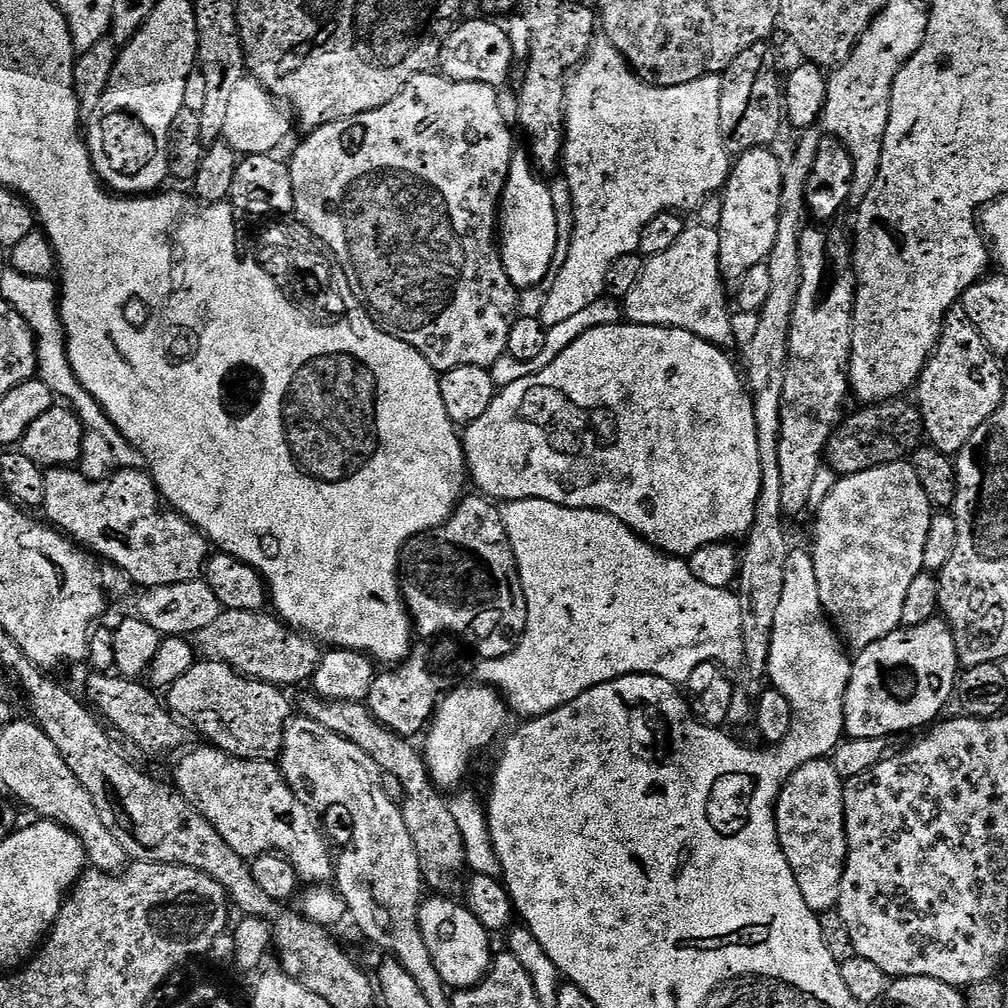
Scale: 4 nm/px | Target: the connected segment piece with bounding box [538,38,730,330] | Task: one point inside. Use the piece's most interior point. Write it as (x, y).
(632, 151)

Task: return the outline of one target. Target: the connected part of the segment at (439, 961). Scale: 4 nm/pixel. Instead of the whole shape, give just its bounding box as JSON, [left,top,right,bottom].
[421,894,493,990]

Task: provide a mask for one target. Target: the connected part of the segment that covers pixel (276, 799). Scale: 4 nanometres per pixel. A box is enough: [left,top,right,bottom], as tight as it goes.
[174,747,334,885]

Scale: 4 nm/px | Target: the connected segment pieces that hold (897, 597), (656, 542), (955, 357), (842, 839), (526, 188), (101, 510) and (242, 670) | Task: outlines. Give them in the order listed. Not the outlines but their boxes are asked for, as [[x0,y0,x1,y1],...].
[[810,462,934,649],[462,322,762,558],[914,311,1006,457],[776,759,848,914],[498,151,560,290],[42,468,210,590],[194,611,322,686]]

